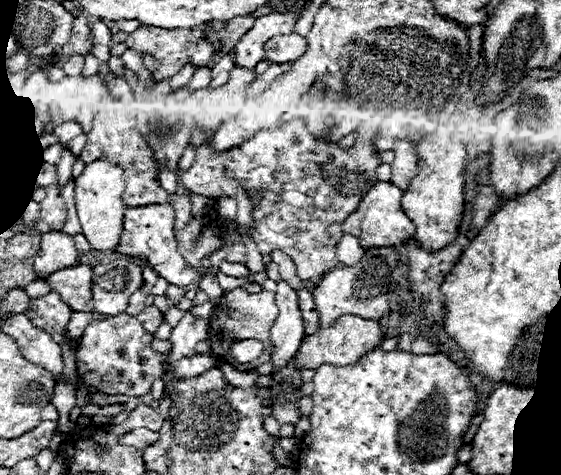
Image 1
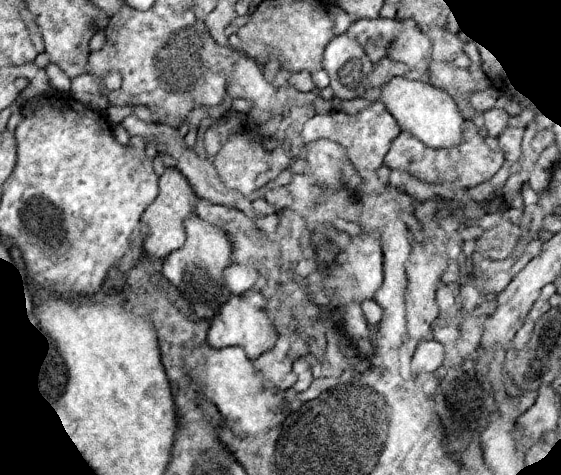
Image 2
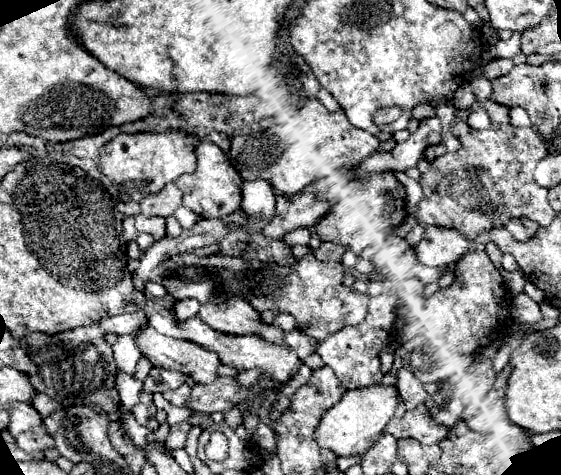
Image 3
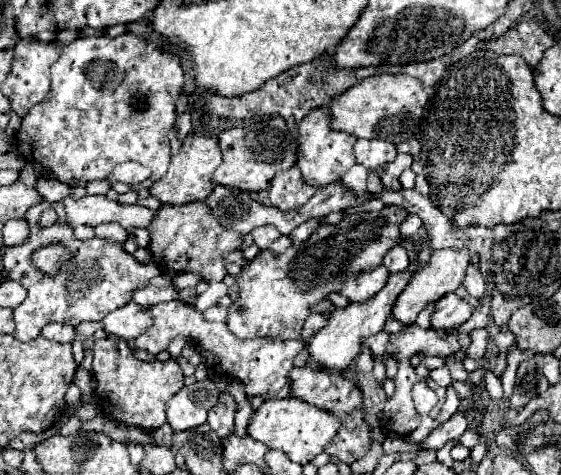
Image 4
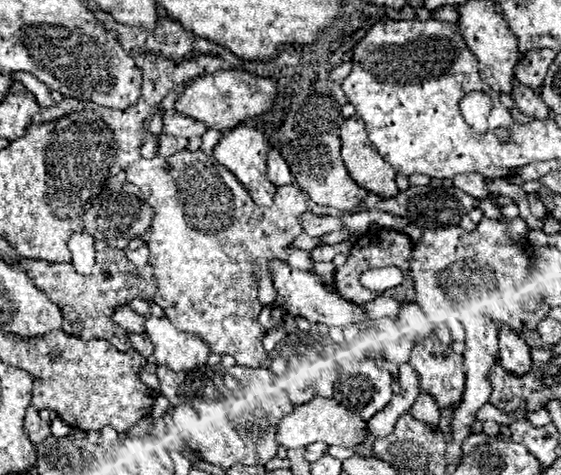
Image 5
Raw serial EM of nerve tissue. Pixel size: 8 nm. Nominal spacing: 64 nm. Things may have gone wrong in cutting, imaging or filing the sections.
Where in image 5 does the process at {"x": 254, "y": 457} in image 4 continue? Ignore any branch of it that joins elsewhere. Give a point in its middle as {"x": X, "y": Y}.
{"x": 372, "y": 474}

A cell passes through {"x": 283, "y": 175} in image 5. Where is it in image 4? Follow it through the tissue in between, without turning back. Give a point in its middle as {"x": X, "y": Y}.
{"x": 287, "y": 191}

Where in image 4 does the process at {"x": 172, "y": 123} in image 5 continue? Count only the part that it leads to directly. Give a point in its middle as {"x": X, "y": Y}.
{"x": 371, "y": 154}

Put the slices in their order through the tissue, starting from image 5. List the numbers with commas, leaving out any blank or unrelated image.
5, 1, 2, 3, 4

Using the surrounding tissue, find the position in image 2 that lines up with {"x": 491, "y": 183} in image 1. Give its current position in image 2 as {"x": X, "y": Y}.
{"x": 203, "y": 433}

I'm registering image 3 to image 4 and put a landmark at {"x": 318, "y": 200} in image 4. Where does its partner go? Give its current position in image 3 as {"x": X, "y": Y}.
{"x": 234, "y": 225}

